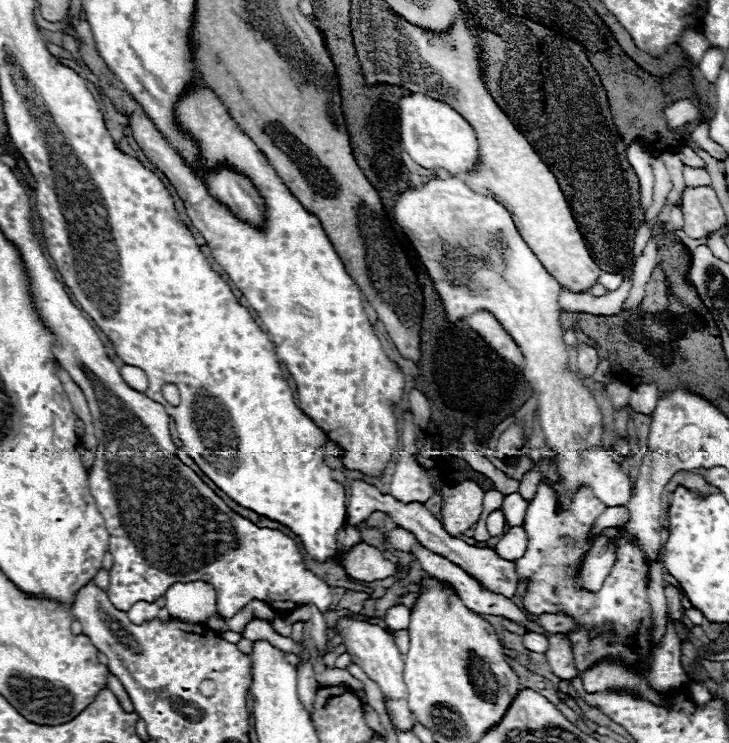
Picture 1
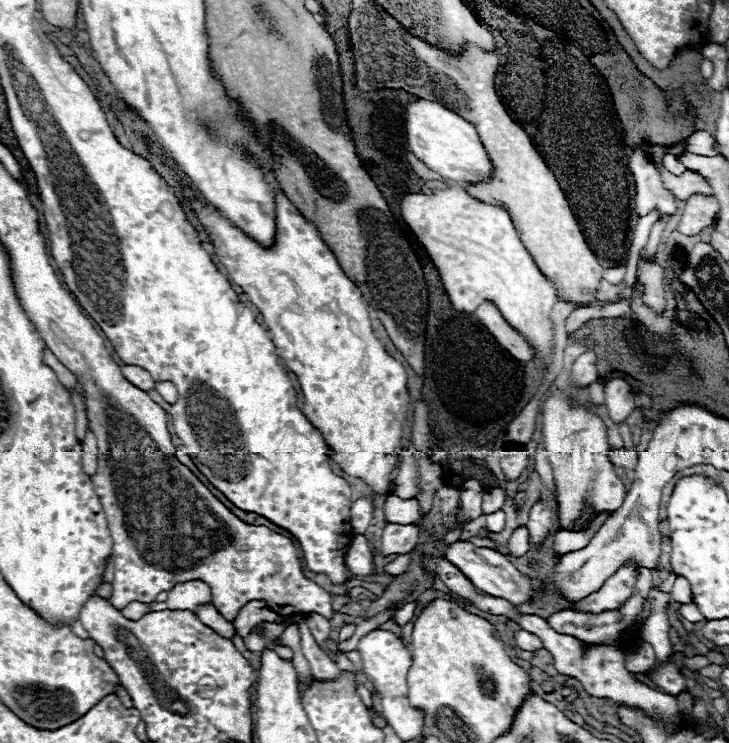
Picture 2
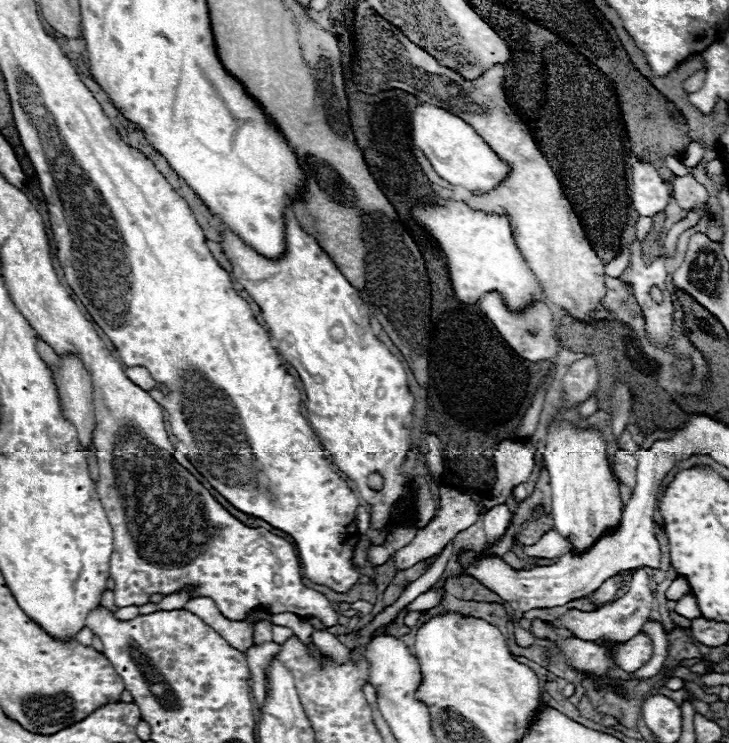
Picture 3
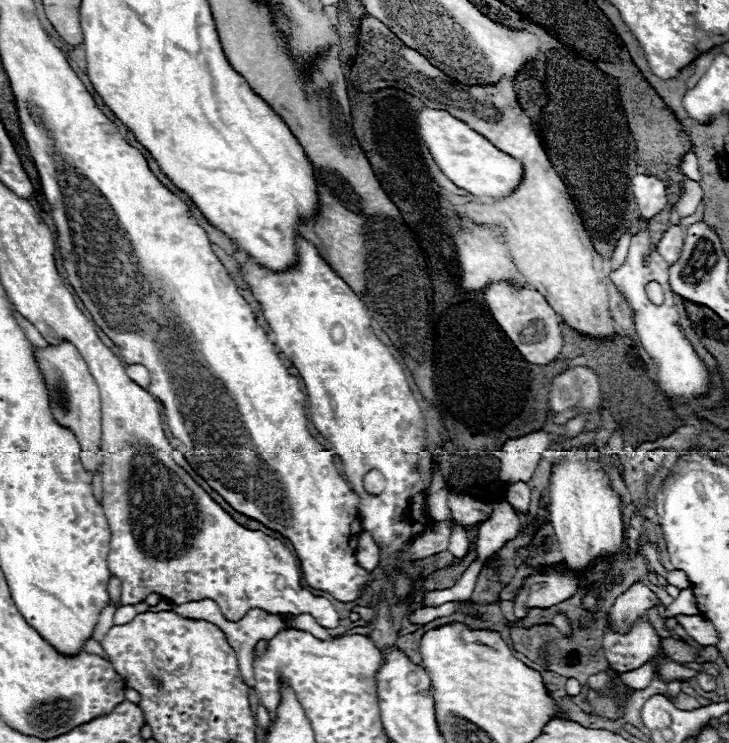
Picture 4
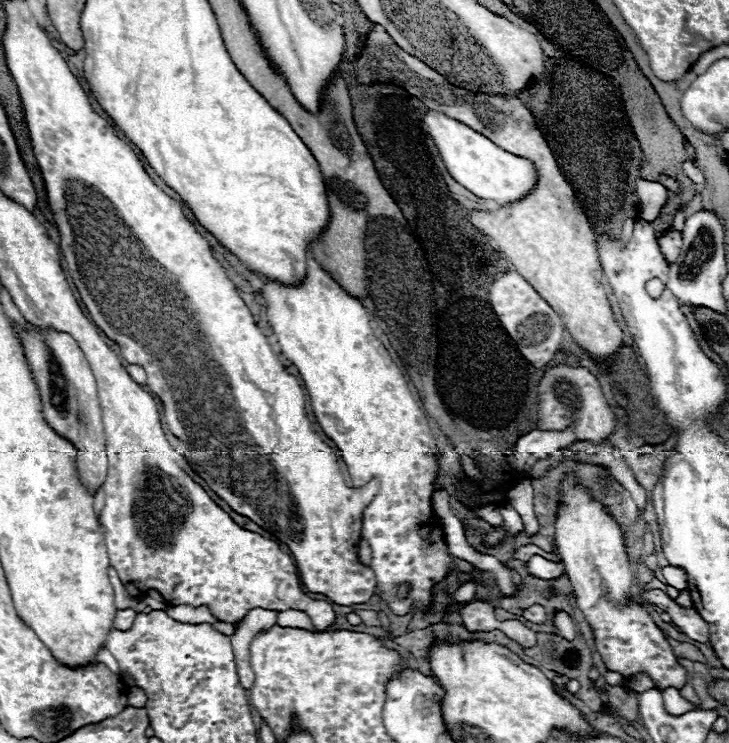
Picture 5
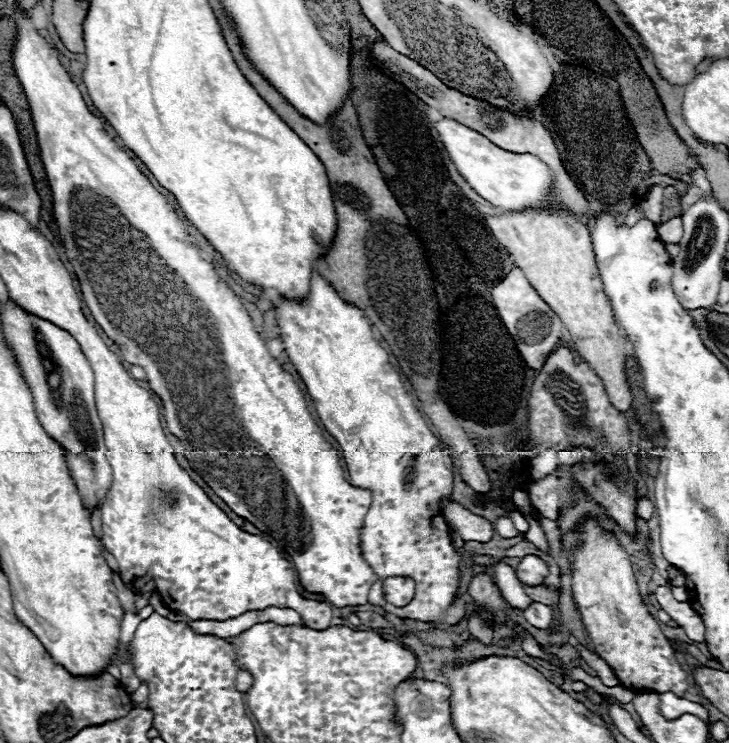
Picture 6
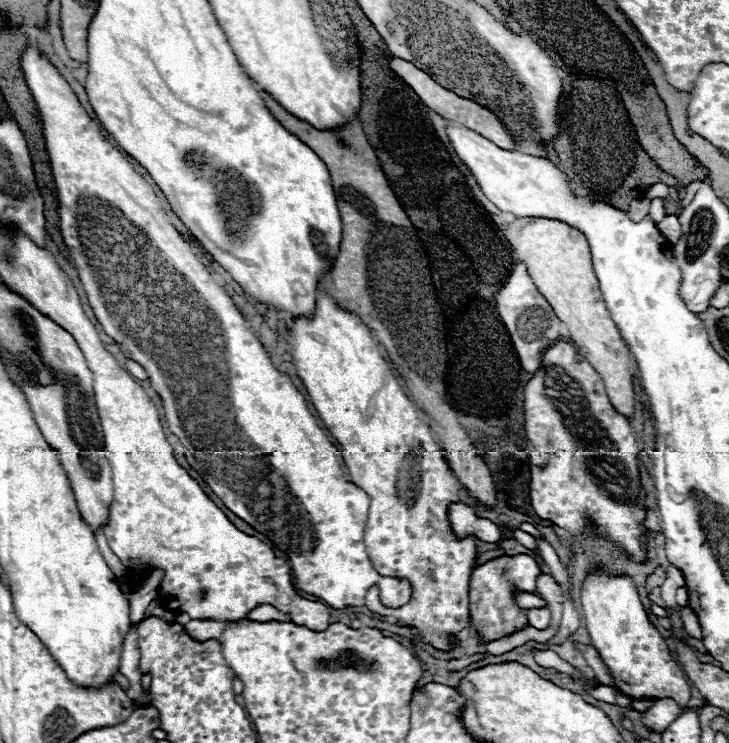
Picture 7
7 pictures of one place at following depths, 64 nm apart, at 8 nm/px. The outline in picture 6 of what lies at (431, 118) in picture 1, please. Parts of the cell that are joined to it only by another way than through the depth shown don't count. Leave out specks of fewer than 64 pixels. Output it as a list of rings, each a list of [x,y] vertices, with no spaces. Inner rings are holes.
[[[440,118],[434,128],[440,134],[440,140],[460,176],[478,196],[482,196],[490,204],[498,206],[500,210],[522,210],[526,206],[538,206],[546,200],[552,174],[548,166],[544,166],[536,156],[502,150],[482,134],[450,118]]]

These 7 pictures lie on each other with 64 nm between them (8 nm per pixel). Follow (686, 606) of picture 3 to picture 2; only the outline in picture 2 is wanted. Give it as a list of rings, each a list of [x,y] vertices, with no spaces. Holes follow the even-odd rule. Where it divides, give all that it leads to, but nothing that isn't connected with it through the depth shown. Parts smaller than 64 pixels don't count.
[[[690,602],[690,604],[680,604],[678,612],[680,612],[686,620],[690,620],[690,622],[700,622],[700,620],[704,620],[704,617],[698,611],[698,607],[693,602]]]

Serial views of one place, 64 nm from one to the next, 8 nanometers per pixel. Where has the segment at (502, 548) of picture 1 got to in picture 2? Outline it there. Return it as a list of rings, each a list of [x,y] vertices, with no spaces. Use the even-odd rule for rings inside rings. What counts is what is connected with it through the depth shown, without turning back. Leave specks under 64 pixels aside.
[[[520,526],[520,528],[516,528],[516,530],[512,532],[510,542],[506,544],[506,550],[508,550],[506,554],[508,554],[508,556],[514,556],[514,558],[520,558],[520,556],[524,556],[524,554],[530,552],[528,532],[526,532],[524,526]]]

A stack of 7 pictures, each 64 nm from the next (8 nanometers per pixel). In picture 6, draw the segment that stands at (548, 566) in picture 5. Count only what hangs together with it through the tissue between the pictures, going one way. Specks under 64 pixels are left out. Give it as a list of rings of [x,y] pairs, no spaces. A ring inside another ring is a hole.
[[[532,554],[524,556],[516,570],[516,576],[518,576],[518,580],[522,580],[528,586],[538,586],[548,576],[548,564],[538,556],[532,556]]]

